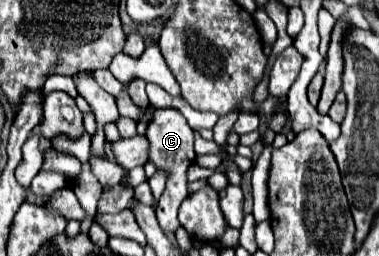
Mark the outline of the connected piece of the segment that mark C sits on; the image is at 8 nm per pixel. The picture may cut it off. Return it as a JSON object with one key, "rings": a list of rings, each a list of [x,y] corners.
{"rings":[[[157,109],[149,127],[147,127],[147,141],[149,141],[149,161],[167,173],[167,185],[165,191],[159,199],[157,205],[157,221],[161,225],[163,231],[171,231],[175,233],[175,229],[179,227],[179,219],[177,219],[177,211],[179,205],[183,203],[183,199],[189,195],[187,193],[187,169],[189,165],[195,161],[195,151],[193,151],[193,129],[187,125],[185,117],[175,111],[175,109]]]}

